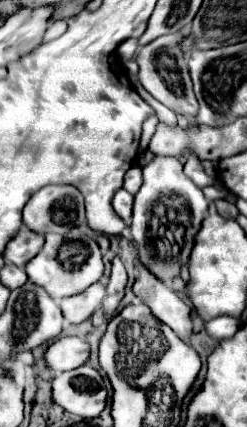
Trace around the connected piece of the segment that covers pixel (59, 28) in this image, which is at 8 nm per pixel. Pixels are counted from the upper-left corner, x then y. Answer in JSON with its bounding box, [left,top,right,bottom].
[44,20,66,42]

